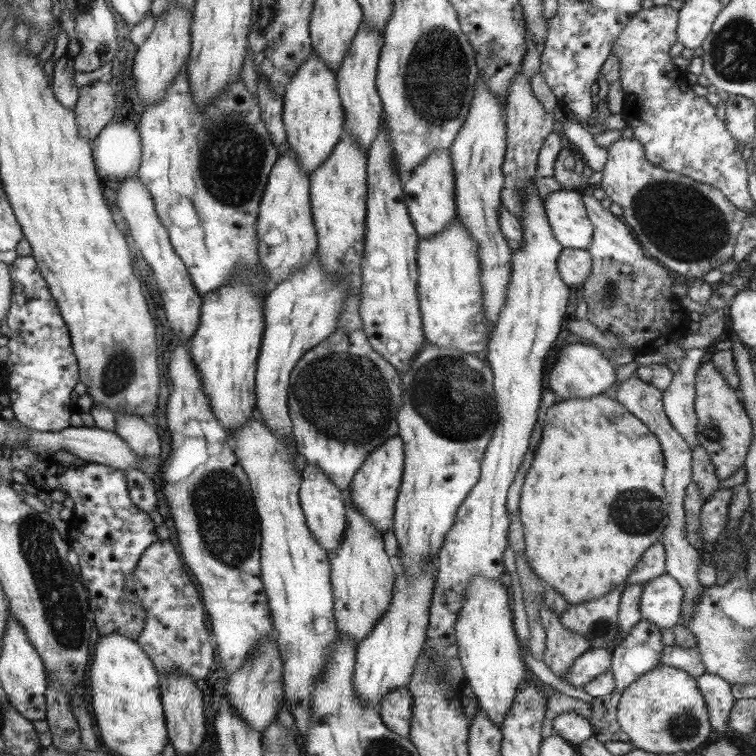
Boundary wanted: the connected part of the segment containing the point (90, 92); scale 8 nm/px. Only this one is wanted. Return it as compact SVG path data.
M109 79L95 81L79 90L80 98L73 108L76 113L80 138L94 141L116 112L114 91Z

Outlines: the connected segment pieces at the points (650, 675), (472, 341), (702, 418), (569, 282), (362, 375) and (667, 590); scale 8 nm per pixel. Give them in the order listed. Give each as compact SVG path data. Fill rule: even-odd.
M662 664L637 678L636 682L623 690L617 708L617 721L621 729L629 736L629 742L634 748L655 755L676 754L676 752L691 755L701 743L704 744L704 741L710 740L708 736L713 731L708 709L698 688L696 677L690 676L684 670Z
M457 216L444 232L432 238L420 238L417 249L417 289L425 340L438 348L484 354L492 328L481 306L482 285L476 241Z
M711 360L698 369L695 389L699 446L708 451L717 477L720 481L724 481L739 468L744 467L753 439L752 419L742 404L740 393L737 393L724 380L724 377L714 368Z
M562 249L558 257L558 270L562 281L569 287L584 285L593 267L591 254L587 250Z
M363 329L353 330L350 334L336 330L303 354L290 375L287 399L297 451L305 456L307 464L317 466L336 488L346 494L355 474L372 451L389 438L399 436L397 414L403 405L403 396L404 383L401 376L372 348Z
M668 573L644 583L640 603L642 620L661 630L673 630L681 621L683 593L679 582Z

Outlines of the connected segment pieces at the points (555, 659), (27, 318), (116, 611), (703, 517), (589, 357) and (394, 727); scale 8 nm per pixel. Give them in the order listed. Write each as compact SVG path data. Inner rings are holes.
M541 602L540 618L546 633L546 650L543 661L548 668L564 680L577 658L588 652L588 641L562 626L561 618Z
M19 256L11 265L11 281L14 293L11 308L4 320L9 342L9 356L2 364L2 381L4 391L11 400L15 419L25 428L38 432L58 432L70 427L70 415L76 409L70 399L74 386L79 380L78 359L73 353L71 336L67 324L62 318L57 302L52 297L47 282L39 271L34 256Z
M14 445L10 456L13 470L20 470L29 483L34 485L42 495L55 490L64 491L68 498L74 501L73 517L68 523L67 544L79 557L77 567L84 588L89 592L90 608L96 610L94 622L100 635L120 634L136 640L140 632L144 630L146 613L137 602L127 602L123 598L124 583L132 576L133 570L138 566L142 554L148 546L160 540L156 535L156 525L149 514L137 508L130 499L127 486L127 478L124 471L112 467L100 466L98 463L89 462L83 466L55 466L49 462L43 462L36 451L30 447Z
M720 487L710 500L705 502L700 514L701 535L705 542L719 540L726 532L731 501L731 489Z
M569 343L559 355L553 360L553 369L548 373L548 389L554 392L558 402L574 397L592 398L608 391L616 382L617 366L595 344Z
M397 688L387 694L378 706L383 723L402 738L409 738L411 716L413 715L413 696L406 688Z

